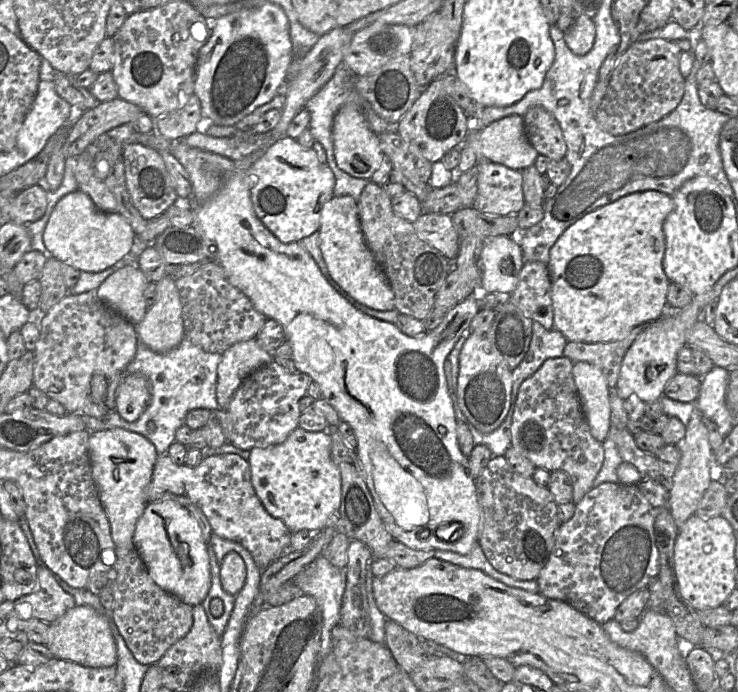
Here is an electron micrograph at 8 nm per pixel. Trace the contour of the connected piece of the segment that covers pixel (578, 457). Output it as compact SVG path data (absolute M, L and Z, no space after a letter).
M567 357L547 359L518 390L511 423L511 446L536 468L549 472L564 471L573 485L572 502L576 505L594 487L603 461L603 443L591 434L582 411L573 377L574 362Z

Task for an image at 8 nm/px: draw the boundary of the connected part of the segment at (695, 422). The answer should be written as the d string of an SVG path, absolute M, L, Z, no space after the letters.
M694 409L689 423L686 425L685 443L679 466L673 476L673 486L670 491L669 510L678 529L696 513L709 484L710 461L714 452L709 444L709 433L704 424L704 418L699 410Z

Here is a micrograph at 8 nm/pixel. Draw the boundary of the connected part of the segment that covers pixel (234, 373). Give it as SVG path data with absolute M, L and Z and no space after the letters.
M256 338L235 343L222 354L218 365L217 402L219 409L227 410L242 382L256 369L274 361L274 356L260 347Z

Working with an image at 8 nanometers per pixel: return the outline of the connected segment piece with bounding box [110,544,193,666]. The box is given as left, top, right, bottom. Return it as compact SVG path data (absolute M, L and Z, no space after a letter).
M134 544L115 547L114 553L116 582L112 591L114 604L110 619L140 664L157 664L165 652L190 631L193 606L167 593L153 581Z

